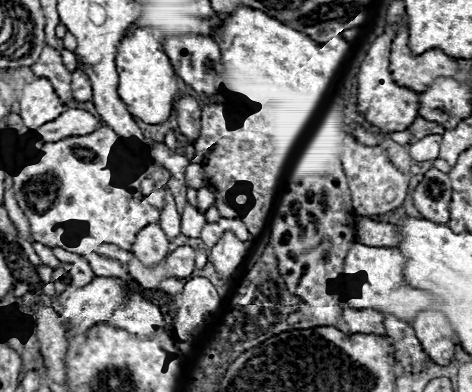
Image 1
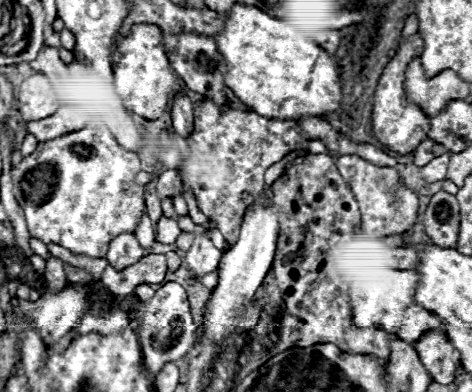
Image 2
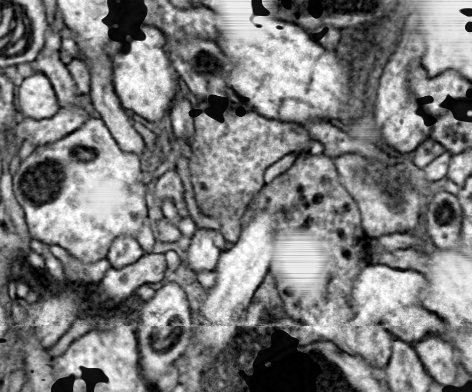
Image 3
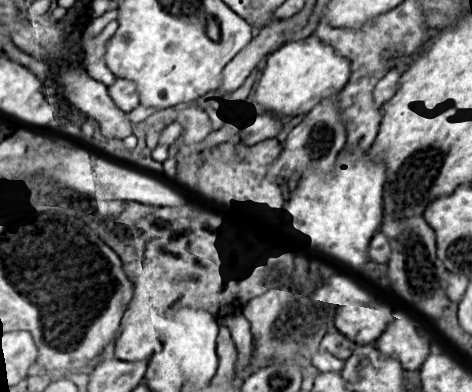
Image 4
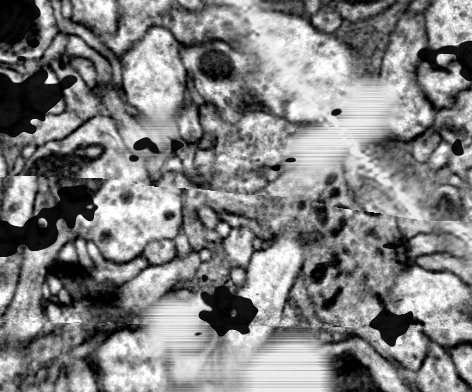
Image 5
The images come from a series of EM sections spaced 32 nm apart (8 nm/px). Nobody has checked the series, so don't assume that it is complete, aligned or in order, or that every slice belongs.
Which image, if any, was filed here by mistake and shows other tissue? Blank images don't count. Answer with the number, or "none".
none

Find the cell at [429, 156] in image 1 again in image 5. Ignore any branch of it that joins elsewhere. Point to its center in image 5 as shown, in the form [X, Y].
[439, 160]

